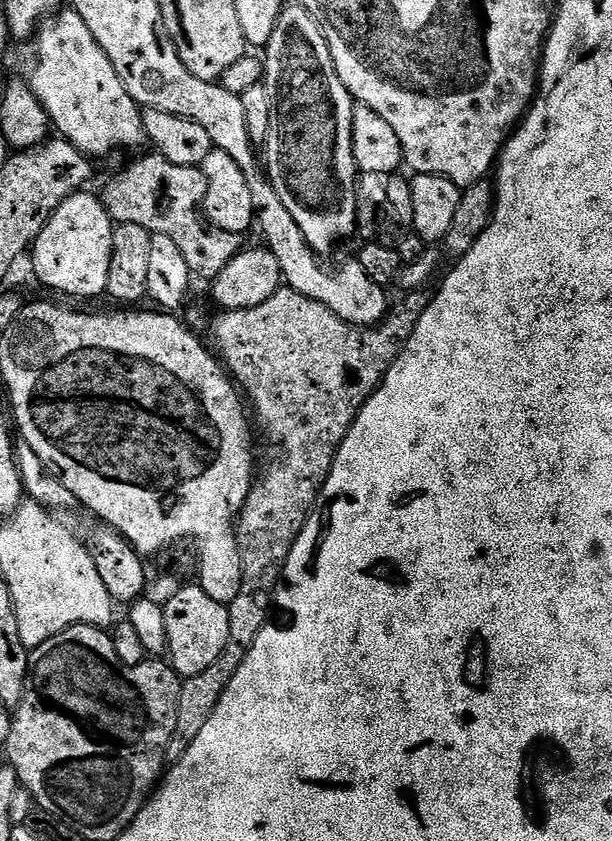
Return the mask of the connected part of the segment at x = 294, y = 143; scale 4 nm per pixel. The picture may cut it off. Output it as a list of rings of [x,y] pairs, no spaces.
[[[299,2],[285,3],[274,35],[270,38],[268,47],[263,49],[262,63],[262,88],[270,98],[270,134],[268,141],[262,146],[266,175],[278,198],[282,198],[282,206],[286,206],[286,210],[290,210],[291,216],[294,217],[294,222],[298,222],[302,238],[306,238],[306,242],[316,251],[317,256],[324,258],[327,257],[327,252],[335,250],[339,240],[346,239],[358,228],[358,169],[354,162],[352,146],[354,101],[346,86],[342,86],[342,78],[338,78],[330,46],[318,22],[306,10],[306,6]]]

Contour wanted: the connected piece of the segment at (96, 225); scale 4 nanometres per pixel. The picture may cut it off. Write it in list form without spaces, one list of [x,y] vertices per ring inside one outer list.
[[[88,190],[76,192],[70,198],[54,210],[50,222],[42,230],[42,234],[36,236],[36,242],[30,249],[32,256],[32,268],[36,276],[48,288],[56,292],[65,292],[68,296],[104,296],[108,291],[108,279],[110,278],[110,254],[112,253],[112,234],[114,221],[104,208],[103,199],[99,195],[91,196]]]

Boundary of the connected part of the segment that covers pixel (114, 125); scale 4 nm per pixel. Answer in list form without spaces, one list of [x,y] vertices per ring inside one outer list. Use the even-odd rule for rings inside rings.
[[[61,10],[40,25],[34,43],[23,45],[19,75],[48,112],[59,139],[69,140],[86,157],[108,156],[123,148],[136,148],[145,143],[144,114],[139,104],[122,86],[118,70],[98,46],[90,26],[77,12]]]

